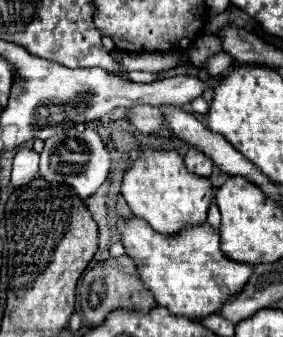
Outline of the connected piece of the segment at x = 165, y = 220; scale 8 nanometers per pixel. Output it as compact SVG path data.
M146 148L132 160L122 180L122 196L128 202L134 216L144 218L156 232L172 234L184 226L200 224L206 220L212 200L212 184L208 178L188 172L184 158L176 150Z

